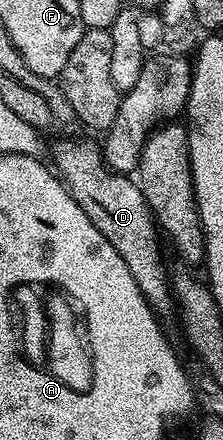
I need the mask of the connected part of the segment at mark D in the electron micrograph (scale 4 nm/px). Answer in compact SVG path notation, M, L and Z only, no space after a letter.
M64 141L54 153L53 168L69 189L72 199L92 219L92 223L116 247L116 255L124 259L136 287L159 318L175 312L174 295L170 287L171 270L166 270L166 261L162 258L162 245L158 242L160 230L154 220L148 203L142 194L142 186L137 180L121 173L111 172L106 166L106 159L98 148L88 141Z

